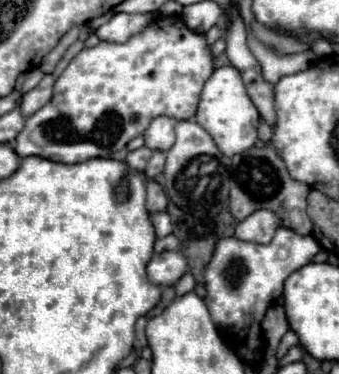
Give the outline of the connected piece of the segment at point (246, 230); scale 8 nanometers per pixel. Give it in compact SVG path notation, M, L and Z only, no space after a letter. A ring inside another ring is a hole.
M255 211L235 227L235 237L241 241L253 243L269 243L279 229L279 219L271 215L271 211Z

